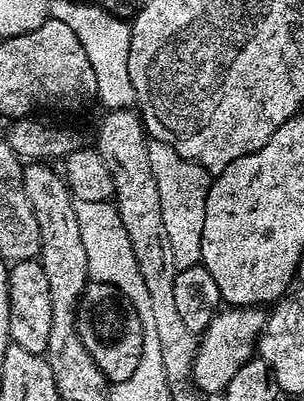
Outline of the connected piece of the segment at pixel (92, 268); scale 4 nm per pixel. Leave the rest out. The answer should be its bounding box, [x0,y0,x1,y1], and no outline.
[75,201,153,323]

